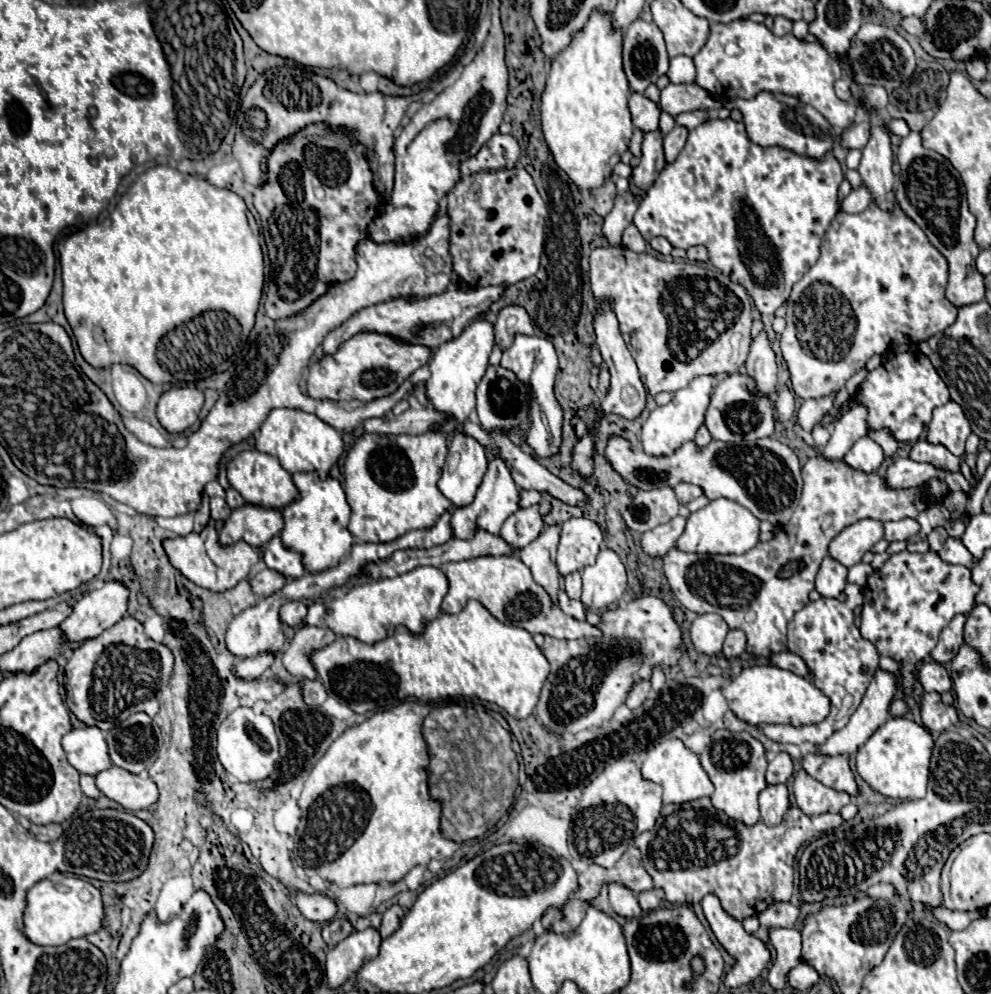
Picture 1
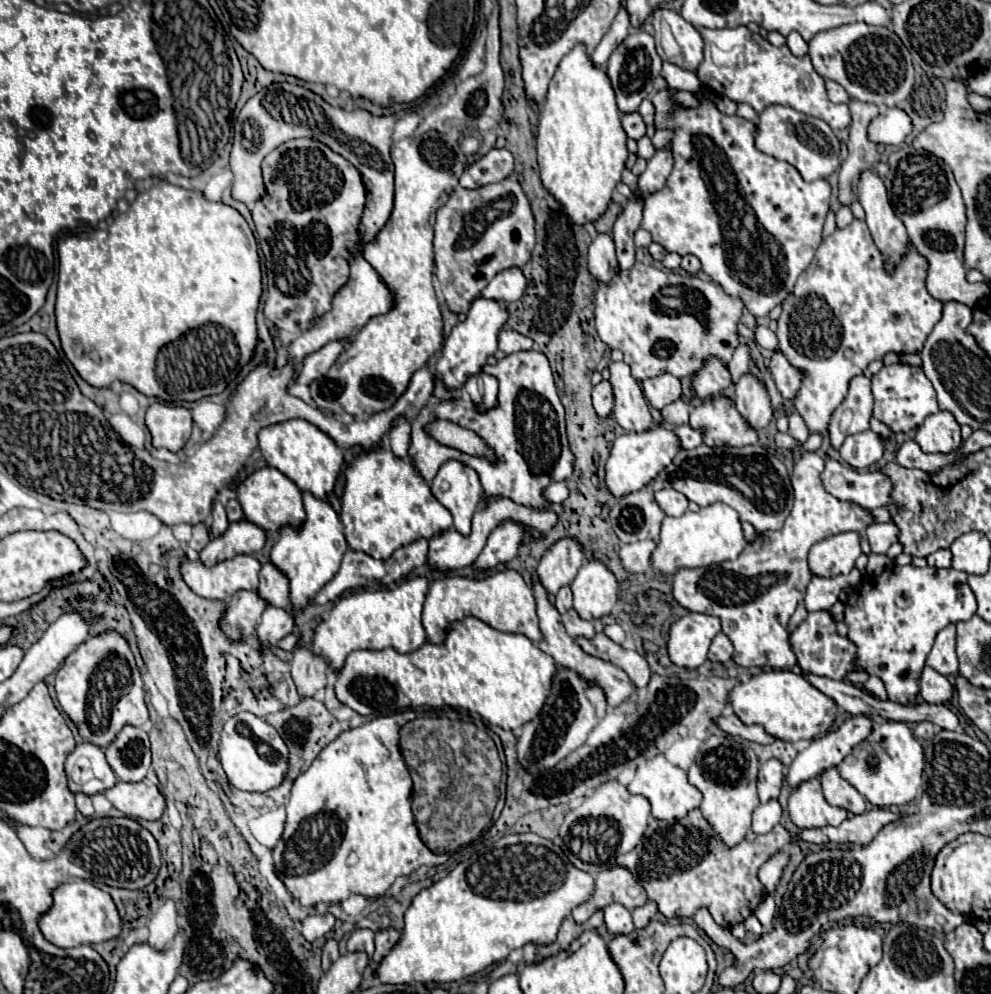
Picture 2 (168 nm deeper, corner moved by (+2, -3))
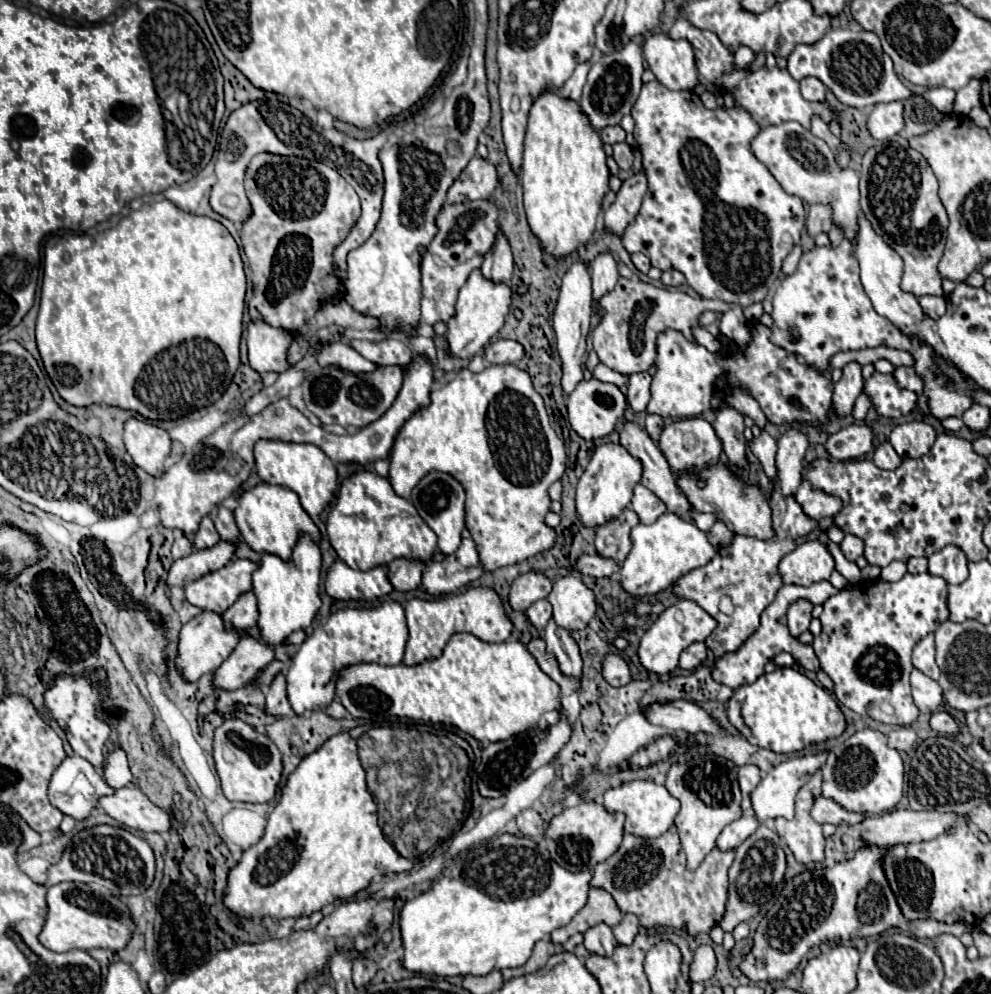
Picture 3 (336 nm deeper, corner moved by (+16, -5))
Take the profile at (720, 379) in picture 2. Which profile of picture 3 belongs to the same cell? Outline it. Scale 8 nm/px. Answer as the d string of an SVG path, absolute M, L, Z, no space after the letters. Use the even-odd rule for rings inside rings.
M764 324L750 326L750 342L738 352L710 352L704 346L684 338L678 330L662 330L656 338L656 372L650 386L648 414L666 418L694 418L710 406L718 378L726 378L728 388L748 392L760 404L768 422L780 426L814 426L820 428L832 420L832 380L804 366L796 354L780 350L770 342L770 328Z

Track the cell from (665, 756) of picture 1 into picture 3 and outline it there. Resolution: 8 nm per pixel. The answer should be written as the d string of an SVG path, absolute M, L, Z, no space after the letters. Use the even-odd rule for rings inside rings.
M636 780L618 788L610 788L604 792L602 804L608 812L622 812L626 816L624 830L636 834L638 838L658 838L674 824L674 818L680 810L680 802L676 802L676 798L672 798L664 786L658 786L652 780Z

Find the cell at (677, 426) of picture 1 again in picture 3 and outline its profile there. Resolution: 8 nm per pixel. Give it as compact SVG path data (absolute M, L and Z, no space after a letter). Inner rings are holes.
M602 444L594 450L592 460L576 486L576 516L582 526L596 528L604 526L620 516L620 512L632 500L632 488L642 478L642 464L640 460L632 458L624 446L620 444Z

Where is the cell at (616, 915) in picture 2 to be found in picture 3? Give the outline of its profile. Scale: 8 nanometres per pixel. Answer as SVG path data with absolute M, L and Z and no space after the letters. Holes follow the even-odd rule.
M598 924L594 928L590 928L584 934L584 948L592 954L600 954L600 956L612 956L614 948L616 948L616 940L612 934L612 928L606 924Z

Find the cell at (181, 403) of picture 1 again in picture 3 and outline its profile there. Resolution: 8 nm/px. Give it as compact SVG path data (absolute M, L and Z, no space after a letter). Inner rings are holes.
M130 418L124 424L124 444L132 462L152 476L164 474L164 460L170 454L168 432L154 422Z

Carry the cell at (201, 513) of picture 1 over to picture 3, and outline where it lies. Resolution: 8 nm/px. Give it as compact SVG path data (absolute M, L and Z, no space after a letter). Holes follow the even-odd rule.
M182 536L182 538L178 538L178 540L174 542L174 546L172 546L172 558L174 558L174 560L184 558L184 556L188 556L192 550L194 550L194 546Z

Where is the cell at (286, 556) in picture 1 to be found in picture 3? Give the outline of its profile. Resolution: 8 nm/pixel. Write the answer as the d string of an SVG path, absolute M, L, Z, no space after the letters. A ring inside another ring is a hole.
M252 592L242 594L224 614L224 628L226 630L238 630L238 632L248 632L250 628L256 626L258 620L258 608L256 608L256 598Z

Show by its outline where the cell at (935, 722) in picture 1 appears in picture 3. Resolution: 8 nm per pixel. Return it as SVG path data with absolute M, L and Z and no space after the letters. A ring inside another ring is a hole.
M894 728L888 734L888 746L898 752L908 752L916 744L916 732L910 728Z

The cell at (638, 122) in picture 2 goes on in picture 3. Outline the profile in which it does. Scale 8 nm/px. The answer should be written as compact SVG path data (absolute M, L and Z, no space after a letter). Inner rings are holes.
M606 126L604 130L600 130L600 138L604 144L616 144L616 142L624 142L626 132L620 126Z

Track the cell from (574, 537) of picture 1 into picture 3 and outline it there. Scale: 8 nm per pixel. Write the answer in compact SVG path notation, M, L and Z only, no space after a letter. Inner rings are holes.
M528 572L520 574L512 584L510 584L510 594L508 594L508 604L512 610L524 612L532 602L542 600L550 594L552 582L542 576L540 572Z

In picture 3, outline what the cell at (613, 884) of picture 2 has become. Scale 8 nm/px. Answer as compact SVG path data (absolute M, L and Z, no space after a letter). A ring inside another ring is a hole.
M590 888L586 906L570 920L568 926L554 930L550 934L550 938L554 944L564 944L576 932L584 934L588 928L602 924L602 922L608 924L610 928L614 928L616 924L620 924L620 920L622 920L622 914L620 914L616 902L612 900L612 896L606 890Z

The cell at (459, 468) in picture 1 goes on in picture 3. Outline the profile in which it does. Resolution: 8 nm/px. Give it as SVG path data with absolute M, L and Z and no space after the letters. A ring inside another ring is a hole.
M430 472L420 480L420 484L412 490L410 502L416 506L420 518L436 532L438 536L438 550L442 554L452 554L458 550L462 542L462 530L464 530L464 488L448 474Z

